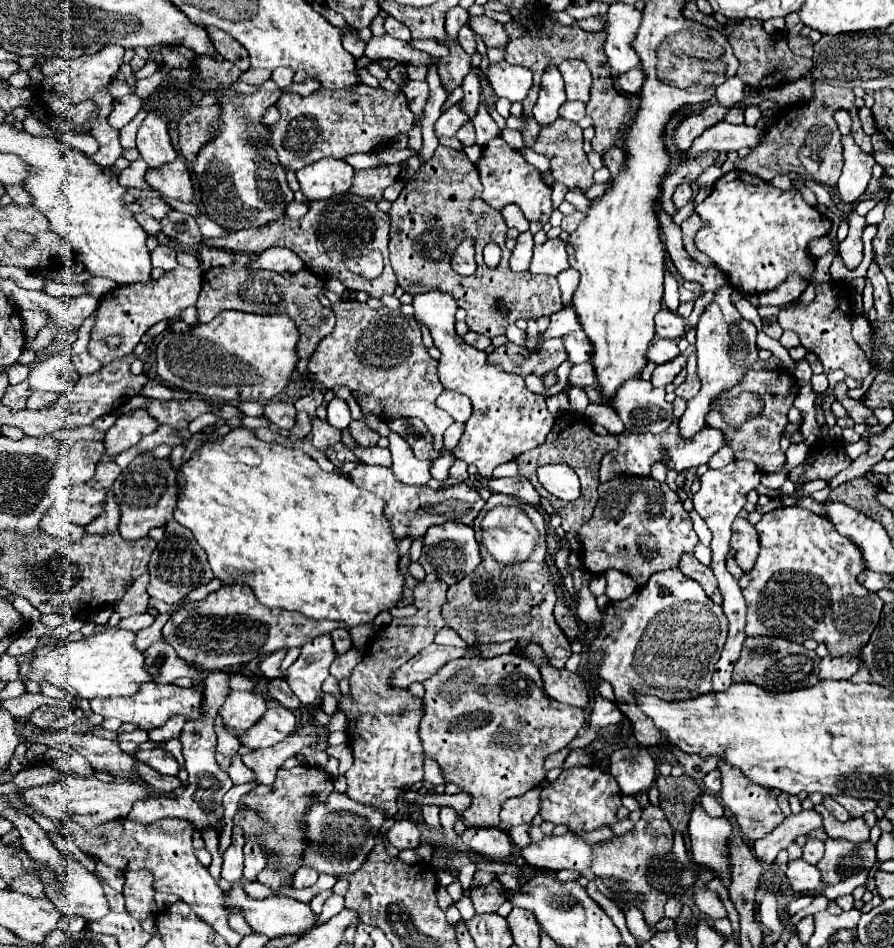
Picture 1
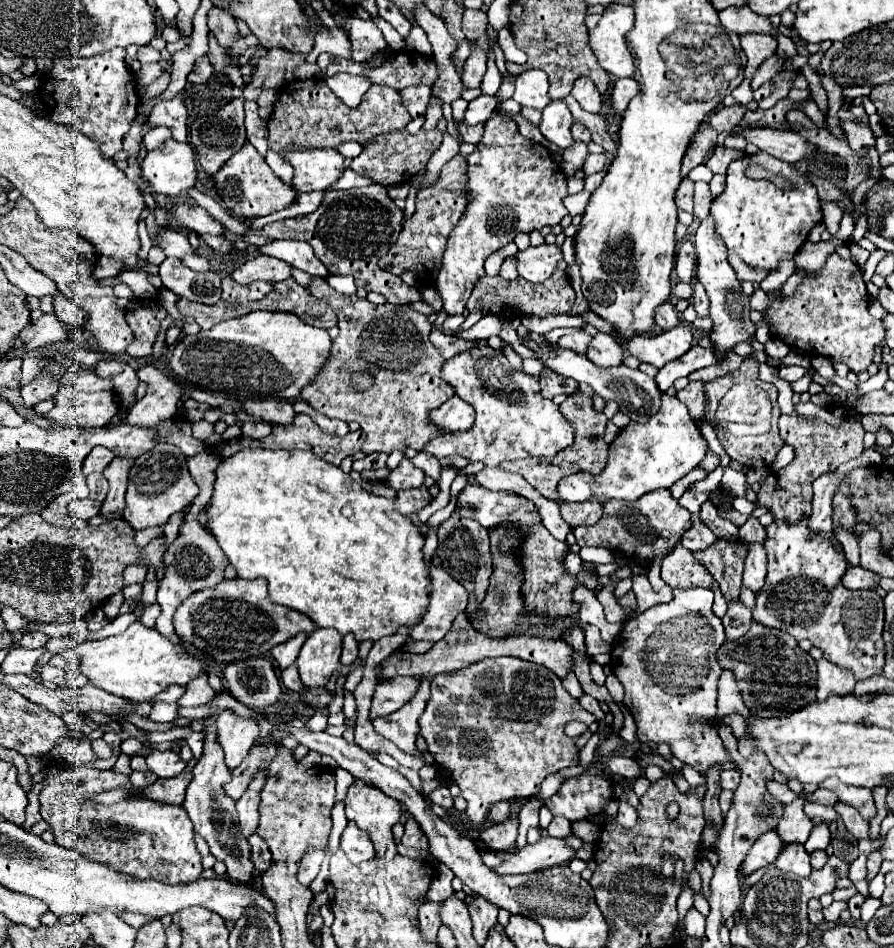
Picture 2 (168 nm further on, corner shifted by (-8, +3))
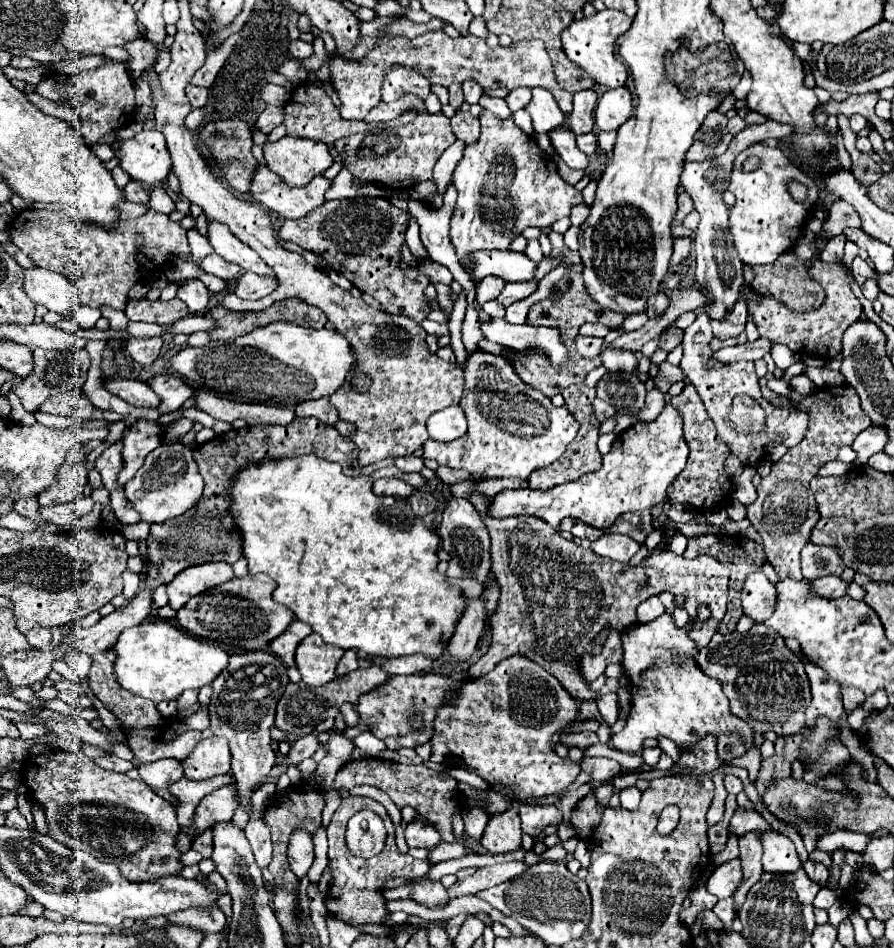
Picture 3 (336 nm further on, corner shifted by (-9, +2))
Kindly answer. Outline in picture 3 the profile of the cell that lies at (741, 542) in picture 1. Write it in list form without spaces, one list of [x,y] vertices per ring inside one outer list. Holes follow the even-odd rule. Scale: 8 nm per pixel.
[[[762,571],[748,575],[742,589],[742,611],[754,623],[764,623],[776,605],[776,589]]]

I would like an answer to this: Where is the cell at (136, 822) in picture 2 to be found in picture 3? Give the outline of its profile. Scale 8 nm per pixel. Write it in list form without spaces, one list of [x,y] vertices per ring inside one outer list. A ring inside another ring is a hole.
[[[42,751],[30,755],[22,763],[22,783],[28,787],[28,793],[38,801],[46,813],[48,835],[62,845],[68,845],[74,851],[86,851],[98,859],[116,863],[120,873],[132,881],[148,881],[164,875],[178,875],[180,851],[176,849],[176,835],[180,825],[176,821],[176,811],[168,801],[158,797],[144,781],[134,781],[124,773],[114,773],[100,769],[90,757],[72,751]]]

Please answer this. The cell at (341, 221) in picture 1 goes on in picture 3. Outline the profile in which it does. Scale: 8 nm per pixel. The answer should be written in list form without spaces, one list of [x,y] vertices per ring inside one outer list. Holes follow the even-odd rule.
[[[342,199],[342,201],[326,201],[322,207],[314,209],[312,213],[308,213],[302,219],[296,221],[284,221],[284,225],[280,227],[280,239],[284,241],[292,241],[296,245],[300,245],[302,249],[308,249],[316,255],[320,255],[322,259],[328,261],[328,265],[344,275],[356,289],[360,289],[362,293],[372,295],[376,301],[380,301],[384,305],[384,309],[392,315],[404,315],[410,317],[418,323],[424,321],[424,317],[428,315],[430,307],[426,303],[426,295],[424,289],[430,283],[430,279],[420,271],[420,269],[402,269],[400,261],[400,247],[404,245],[404,227],[406,227],[406,219],[400,215],[400,219],[394,219],[392,229],[396,231],[388,231],[388,201],[386,199]]]

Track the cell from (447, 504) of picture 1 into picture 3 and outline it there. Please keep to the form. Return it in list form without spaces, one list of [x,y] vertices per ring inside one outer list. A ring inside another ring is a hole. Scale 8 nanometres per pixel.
[[[670,403],[664,405],[662,413],[652,423],[638,423],[636,427],[620,433],[608,455],[602,457],[600,469],[570,481],[548,491],[538,489],[504,489],[500,491],[488,515],[496,519],[514,517],[514,515],[536,515],[548,525],[558,529],[560,521],[566,517],[580,519],[594,527],[610,527],[616,517],[628,511],[652,509],[666,499],[666,491],[672,485],[674,477],[686,467],[688,445],[682,435],[682,417],[676,413]]]

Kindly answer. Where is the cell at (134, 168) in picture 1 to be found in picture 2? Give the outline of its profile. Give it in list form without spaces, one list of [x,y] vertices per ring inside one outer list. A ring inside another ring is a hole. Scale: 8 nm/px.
[[[153,128],[153,130],[149,130],[149,132],[145,134],[143,144],[145,144],[147,150],[155,150],[155,146],[163,144],[163,140],[167,140],[167,138],[171,138],[171,134],[169,134],[167,128]]]

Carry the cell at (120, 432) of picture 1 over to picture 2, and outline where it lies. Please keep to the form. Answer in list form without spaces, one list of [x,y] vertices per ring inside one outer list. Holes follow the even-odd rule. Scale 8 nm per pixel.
[[[155,366],[137,370],[139,380],[147,382],[147,394],[129,410],[127,424],[139,428],[155,428],[161,422],[177,414],[177,402],[181,400],[179,386],[159,372]]]

